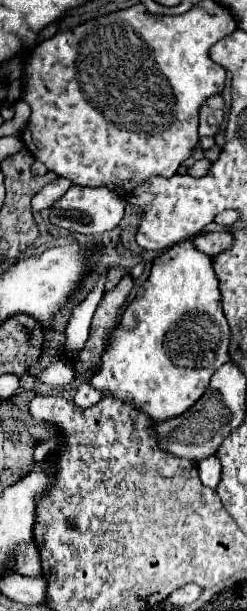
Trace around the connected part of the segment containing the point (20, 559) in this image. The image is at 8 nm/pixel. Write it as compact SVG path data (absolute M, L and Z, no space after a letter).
M24 544L18 548L16 552L16 570L18 574L24 576L38 576L42 574L42 566L40 566L40 556L34 544Z

